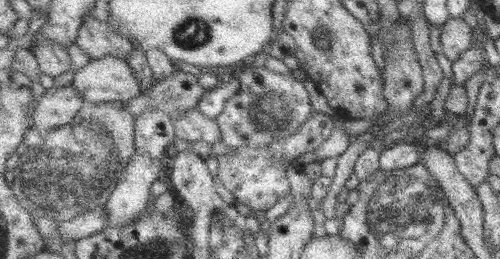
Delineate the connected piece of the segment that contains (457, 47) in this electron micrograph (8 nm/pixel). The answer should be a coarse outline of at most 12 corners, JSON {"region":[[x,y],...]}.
{"region":[[452,18],[442,27],[443,53],[452,63],[473,49],[473,29]]}

